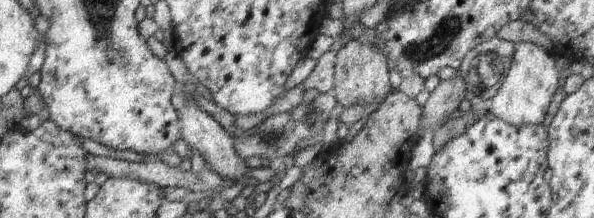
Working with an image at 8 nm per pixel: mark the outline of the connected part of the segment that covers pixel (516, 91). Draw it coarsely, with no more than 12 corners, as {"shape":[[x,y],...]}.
{"shape":[[514,44],[488,112],[541,125],[559,84],[552,54]]}

